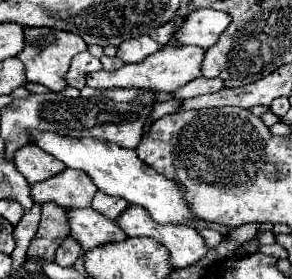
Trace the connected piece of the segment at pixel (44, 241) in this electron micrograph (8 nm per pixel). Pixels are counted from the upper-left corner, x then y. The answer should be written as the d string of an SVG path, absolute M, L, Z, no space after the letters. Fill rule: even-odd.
M42 205L42 219L38 223L38 231L28 247L28 257L44 257L48 261L54 259L54 253L58 245L68 237L70 225L68 225L68 209L62 209L62 205Z

